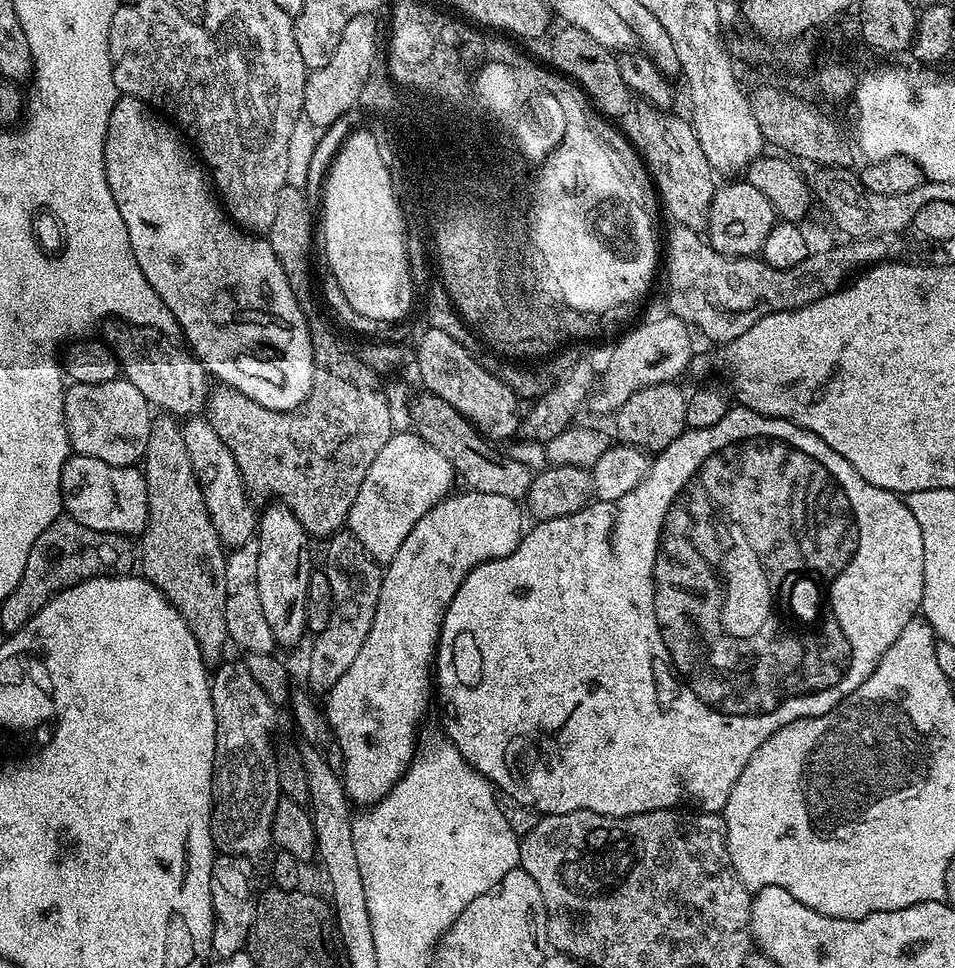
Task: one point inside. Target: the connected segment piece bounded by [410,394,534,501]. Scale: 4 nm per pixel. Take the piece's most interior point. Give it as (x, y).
(486, 470)

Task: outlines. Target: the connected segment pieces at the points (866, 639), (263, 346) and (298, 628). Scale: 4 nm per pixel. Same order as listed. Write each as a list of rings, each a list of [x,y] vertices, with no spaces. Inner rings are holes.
[[[736,406],[736,409],[725,411],[724,417],[714,426],[685,430],[681,436],[670,446],[666,446],[651,461],[645,478],[638,486],[635,486],[628,494],[613,501],[597,499],[589,503],[587,508],[562,518],[553,520],[541,520],[533,523],[520,537],[520,544],[509,556],[497,560],[486,560],[477,564],[471,572],[465,576],[458,590],[452,595],[452,601],[444,609],[444,618],[440,621],[439,639],[444,644],[444,672],[448,680],[456,684],[461,680],[464,684],[456,684],[453,688],[444,688],[440,696],[445,700],[444,716],[448,721],[444,728],[452,739],[452,744],[457,753],[467,763],[471,764],[477,772],[482,773],[501,793],[505,792],[512,800],[520,804],[536,804],[537,813],[553,816],[554,814],[566,814],[574,810],[590,810],[603,816],[633,816],[659,808],[676,808],[683,800],[693,800],[697,809],[705,812],[719,813],[726,806],[730,798],[730,790],[734,790],[734,782],[742,774],[746,762],[779,728],[786,726],[795,720],[821,716],[836,708],[847,696],[858,688],[871,676],[882,654],[898,638],[901,632],[917,615],[924,589],[924,547],[922,546],[922,534],[916,519],[907,503],[897,493],[887,492],[878,486],[870,486],[830,446],[826,446],[813,432],[805,432],[786,420],[778,420],[773,416],[762,416],[759,412],[753,412],[750,408]]]
[[[120,96],[116,101],[114,110],[110,110],[110,118],[108,119],[106,142],[104,143],[104,169],[108,175],[108,185],[114,194],[114,202],[118,206],[118,214],[122,214],[122,222],[126,222],[126,230],[130,234],[130,246],[134,258],[138,262],[146,282],[150,282],[152,289],[157,292],[162,298],[162,302],[167,306],[175,327],[177,329],[180,327],[184,331],[184,336],[188,339],[189,344],[187,344],[187,347],[192,355],[203,364],[209,377],[216,379],[217,376],[220,379],[217,381],[221,385],[246,394],[246,398],[258,402],[258,406],[266,406],[266,410],[293,412],[294,409],[299,408],[302,402],[306,402],[306,398],[312,389],[312,379],[316,369],[314,354],[312,353],[309,317],[304,317],[307,316],[305,309],[301,308],[300,301],[296,299],[296,291],[290,286],[290,282],[280,265],[280,260],[274,254],[271,246],[268,245],[267,239],[241,230],[229,219],[221,201],[214,195],[213,185],[210,183],[201,161],[194,155],[193,149],[185,143],[181,133],[171,123],[168,123],[168,125],[163,124],[163,122],[168,123],[161,119],[148,105],[140,100],[135,100],[132,96]]]
[[[275,503],[258,516],[258,527],[254,537],[256,553],[256,585],[258,602],[262,602],[262,614],[270,626],[277,645],[296,644],[304,636],[306,627],[305,600],[308,579],[312,576],[312,560],[308,557],[310,537],[302,522],[285,504]]]

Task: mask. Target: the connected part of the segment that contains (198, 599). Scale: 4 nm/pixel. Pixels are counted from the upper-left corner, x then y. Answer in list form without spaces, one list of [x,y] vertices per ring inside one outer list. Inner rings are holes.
[[[167,414],[157,415],[150,426],[150,438],[142,457],[142,471],[148,491],[148,525],[139,537],[140,544],[138,540],[138,568],[140,564],[139,571],[144,579],[149,580],[180,611],[188,629],[194,634],[205,661],[219,661],[220,651],[224,644],[229,643],[224,617],[226,594],[222,583],[226,548],[220,543],[214,530],[214,522],[210,522],[210,514],[196,481],[194,466],[190,466],[190,454],[186,454],[186,442],[180,430],[177,417]]]

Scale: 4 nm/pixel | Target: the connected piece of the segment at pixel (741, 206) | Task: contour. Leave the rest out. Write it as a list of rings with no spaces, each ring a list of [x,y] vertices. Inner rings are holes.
[[[747,182],[741,184],[722,183],[715,189],[706,211],[708,218],[707,239],[722,253],[733,258],[748,258],[764,247],[766,234],[778,223],[778,215],[761,190]]]

